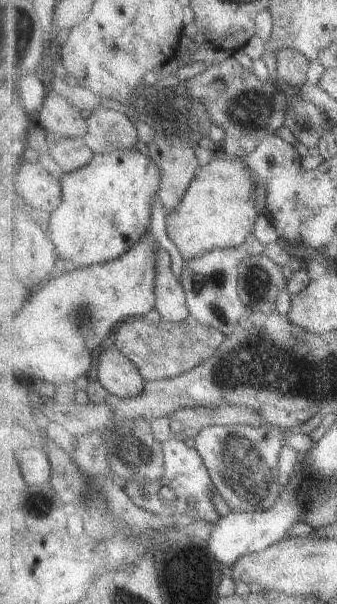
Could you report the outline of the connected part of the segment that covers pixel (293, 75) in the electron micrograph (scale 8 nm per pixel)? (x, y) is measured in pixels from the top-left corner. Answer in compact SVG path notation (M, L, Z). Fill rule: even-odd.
M283 49L279 55L278 78L295 87L298 91L307 84L307 73L311 60L303 52L295 49Z

